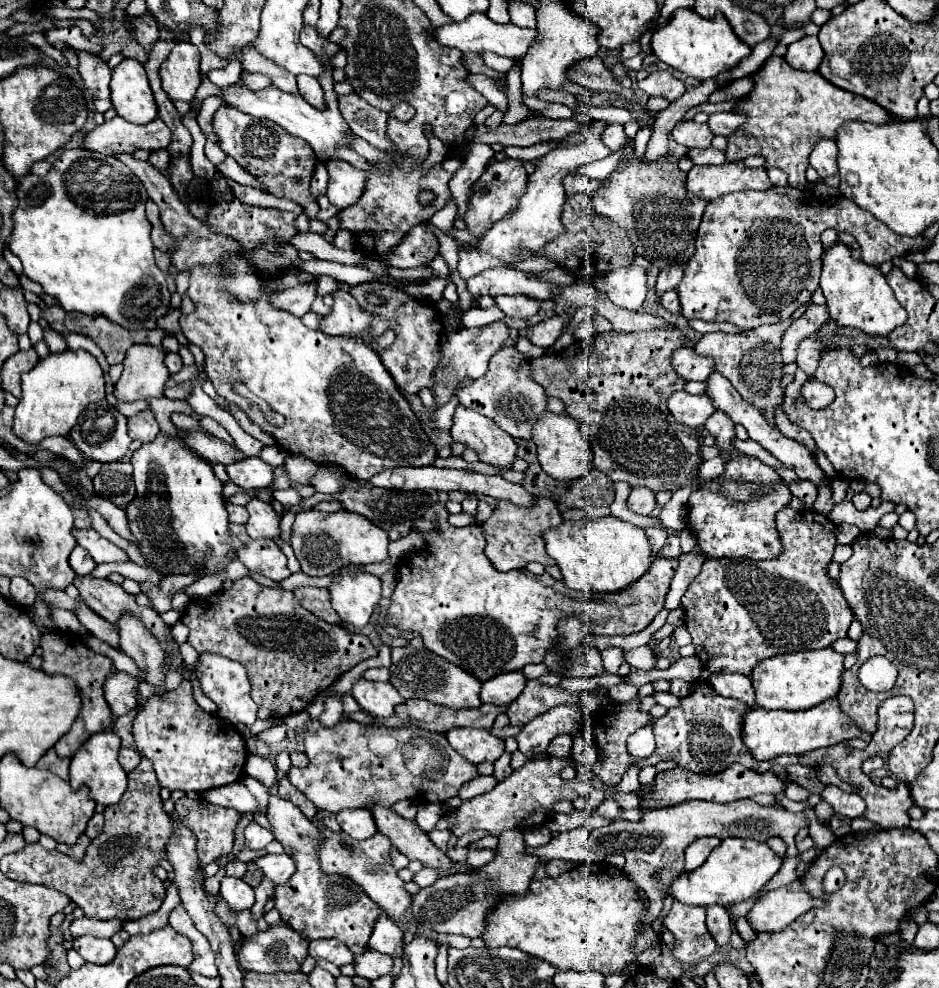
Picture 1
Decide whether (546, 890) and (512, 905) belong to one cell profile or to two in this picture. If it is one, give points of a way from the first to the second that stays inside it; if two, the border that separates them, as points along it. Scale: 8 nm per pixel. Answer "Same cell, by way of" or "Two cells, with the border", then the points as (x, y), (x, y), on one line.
Same cell, by way of (530, 901)

